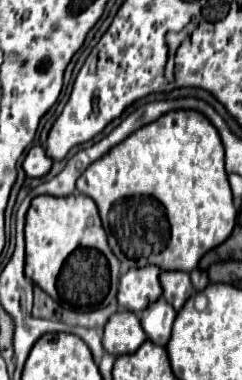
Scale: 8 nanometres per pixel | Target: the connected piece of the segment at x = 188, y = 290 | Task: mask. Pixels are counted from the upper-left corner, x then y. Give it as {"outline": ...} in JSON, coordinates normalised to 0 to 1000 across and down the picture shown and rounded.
{"outline":[[[669,713],[661,718],[661,745],[678,761],[678,787],[727,813],[744,818],[752,803],[785,787],[785,776],[802,771],[785,724],[760,713]]]}

